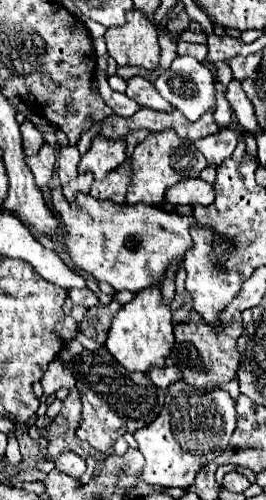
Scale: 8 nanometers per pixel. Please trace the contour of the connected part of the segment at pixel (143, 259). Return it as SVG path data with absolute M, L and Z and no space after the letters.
M61 187L51 189L51 203L55 205L55 211L61 219L61 245L67 257L73 261L73 265L87 275L95 277L97 281L107 281L113 289L117 291L131 291L137 293L159 277L163 279L167 273L167 267L173 259L183 259L185 251L193 245L189 227L195 223L191 217L179 217L177 213L165 213L161 207L145 205L145 203L135 203L135 205L119 205L111 201L99 201L91 195L75 195L75 201L67 201L61 195Z

